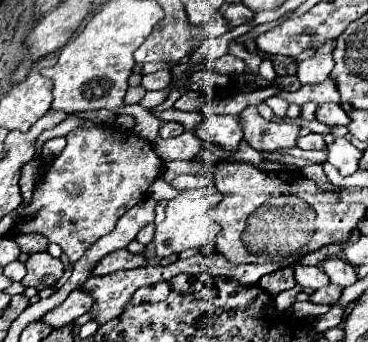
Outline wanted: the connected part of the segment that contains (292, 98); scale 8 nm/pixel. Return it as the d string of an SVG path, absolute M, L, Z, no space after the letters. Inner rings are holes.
M332 77L324 79L322 83L310 83L310 85L302 85L298 91L286 92L281 91L277 96L288 101L288 103L298 103L304 105L308 101L316 101L318 105L322 103L340 103L340 93L336 89L336 81L332 81Z

